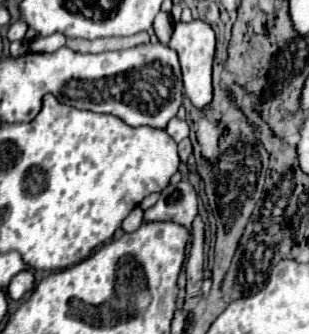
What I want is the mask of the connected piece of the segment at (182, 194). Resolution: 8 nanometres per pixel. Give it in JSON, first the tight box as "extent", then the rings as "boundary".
{"extent":[144,182,198,228],"boundary":[[[180,182],[176,186],[166,186],[162,190],[160,200],[144,212],[146,222],[154,220],[174,220],[186,228],[192,226],[192,220],[198,214],[198,198],[196,190],[190,182]]]}

